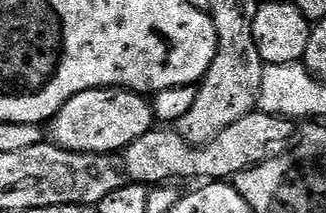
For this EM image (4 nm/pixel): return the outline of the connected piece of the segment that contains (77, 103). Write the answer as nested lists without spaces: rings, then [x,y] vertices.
[[[97,87],[76,93],[76,97],[69,99],[49,120],[48,135],[55,147],[62,147],[66,151],[85,155],[110,155],[125,151],[129,143],[144,137],[144,133],[148,133],[155,123],[154,109],[149,98],[137,91]]]

